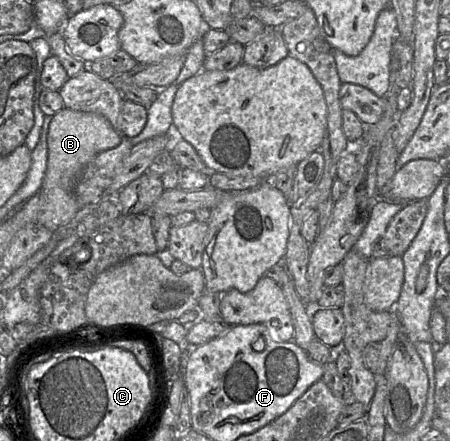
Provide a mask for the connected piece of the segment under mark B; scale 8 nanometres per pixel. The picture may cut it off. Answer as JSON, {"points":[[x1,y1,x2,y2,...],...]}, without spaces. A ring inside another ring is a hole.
{"points":[[62,108,51,119,48,129,48,159,45,176,39,190,40,210,37,222,52,232,71,221,80,209,75,196,75,183,96,155,120,145,122,135,102,115]]}

